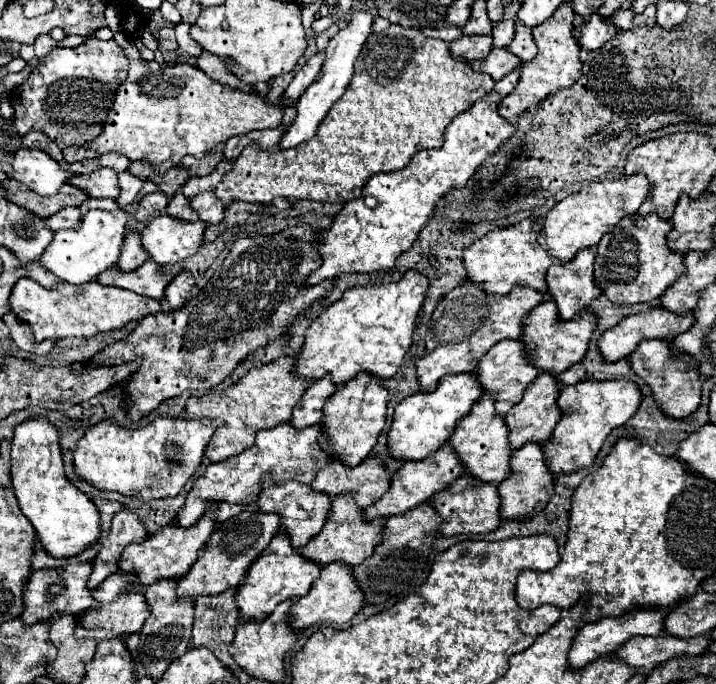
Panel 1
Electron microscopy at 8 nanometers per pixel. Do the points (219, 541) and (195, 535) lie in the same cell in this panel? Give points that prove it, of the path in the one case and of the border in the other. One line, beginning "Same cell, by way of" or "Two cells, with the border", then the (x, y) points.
Two cells, with the border (177, 581), (188, 575), (192, 564), (196, 563), (200, 550), (208, 541), (211, 533), (214, 532), (217, 523)

